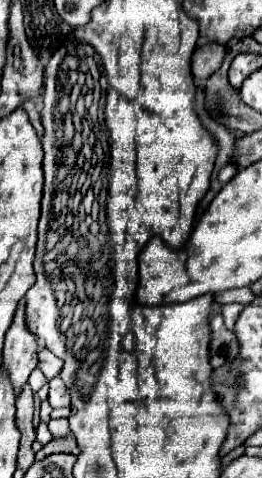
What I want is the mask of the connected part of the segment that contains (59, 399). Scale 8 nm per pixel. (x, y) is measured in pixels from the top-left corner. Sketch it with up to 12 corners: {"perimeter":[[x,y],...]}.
{"perimeter":[[59,377],[49,381],[51,407],[67,407],[69,391]]}

